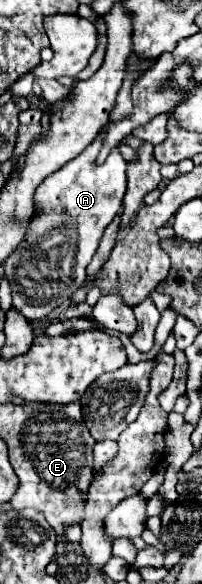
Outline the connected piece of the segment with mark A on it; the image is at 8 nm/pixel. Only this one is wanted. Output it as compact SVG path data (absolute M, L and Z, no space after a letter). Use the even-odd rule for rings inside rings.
M97 135L91 147L87 147L81 155L77 155L73 161L63 165L61 171L49 175L35 189L35 211L39 211L39 215L35 215L35 219L31 219L29 223L31 235L47 235L47 231L61 227L63 223L67 223L64 227L73 229L73 233L79 235L79 251L75 255L74 273L77 287L81 287L81 283L87 281L85 269L99 247L99 239L105 227L115 219L123 203L125 185L127 185L127 175L125 175L127 161L121 157L121 153L113 149L103 165L95 165L99 149L101 149L101 135Z

